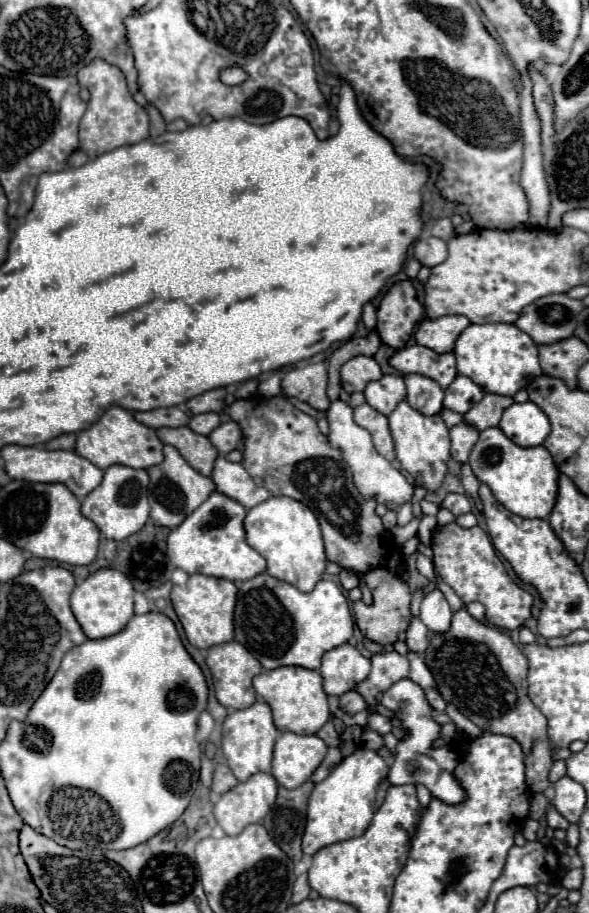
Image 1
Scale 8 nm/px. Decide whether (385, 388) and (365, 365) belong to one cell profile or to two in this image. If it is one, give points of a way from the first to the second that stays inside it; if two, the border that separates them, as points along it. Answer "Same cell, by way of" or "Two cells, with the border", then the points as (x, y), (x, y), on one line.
Two cells, with the border (364, 393), (368, 383), (380, 380), (384, 375)

